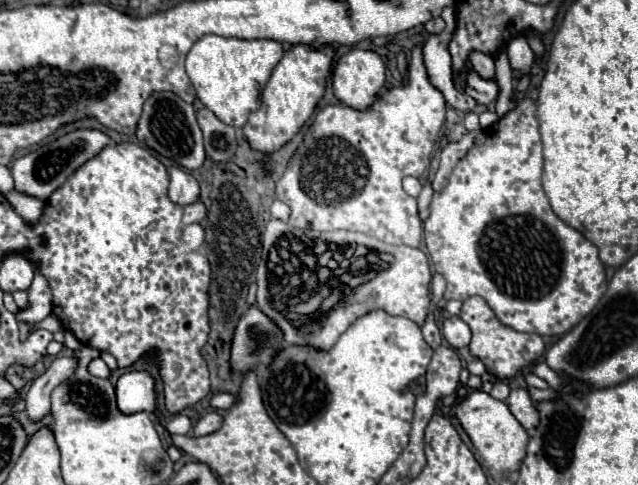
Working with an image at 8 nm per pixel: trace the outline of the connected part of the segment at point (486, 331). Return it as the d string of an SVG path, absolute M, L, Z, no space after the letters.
M471 296L463 302L463 308L459 312L459 318L471 328L473 338L469 344L469 352L479 358L485 368L497 378L497 380L509 380L513 378L521 368L535 364L545 354L545 342L539 334L523 334L515 332L501 322L497 322L495 314L489 310L487 302L481 296Z

